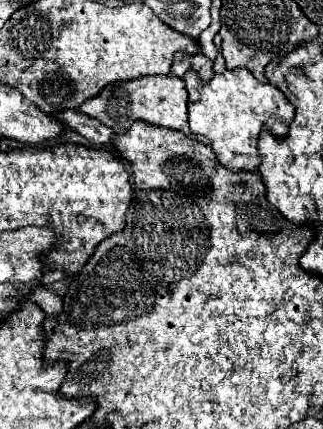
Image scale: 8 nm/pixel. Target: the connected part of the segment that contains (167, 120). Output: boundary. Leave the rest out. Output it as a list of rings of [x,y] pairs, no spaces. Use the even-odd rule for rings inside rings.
[[[147,75],[125,83],[107,85],[97,97],[85,101],[79,111],[87,117],[101,121],[113,133],[125,133],[133,121],[145,121],[157,127],[169,127],[195,137],[187,125],[187,91],[183,79],[175,75]]]

